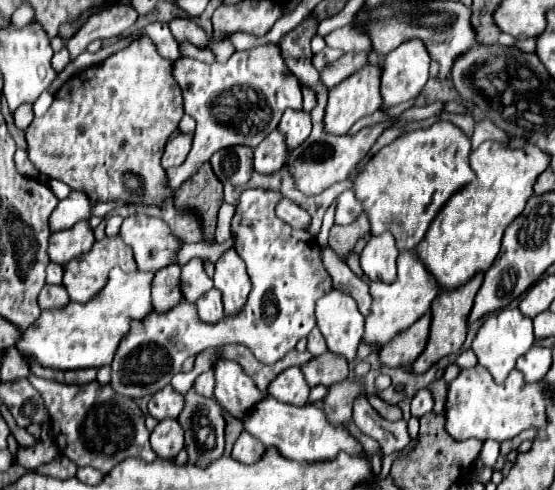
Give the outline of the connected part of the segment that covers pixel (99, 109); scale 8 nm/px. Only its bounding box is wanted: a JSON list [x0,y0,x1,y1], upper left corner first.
[25,37,183,205]

